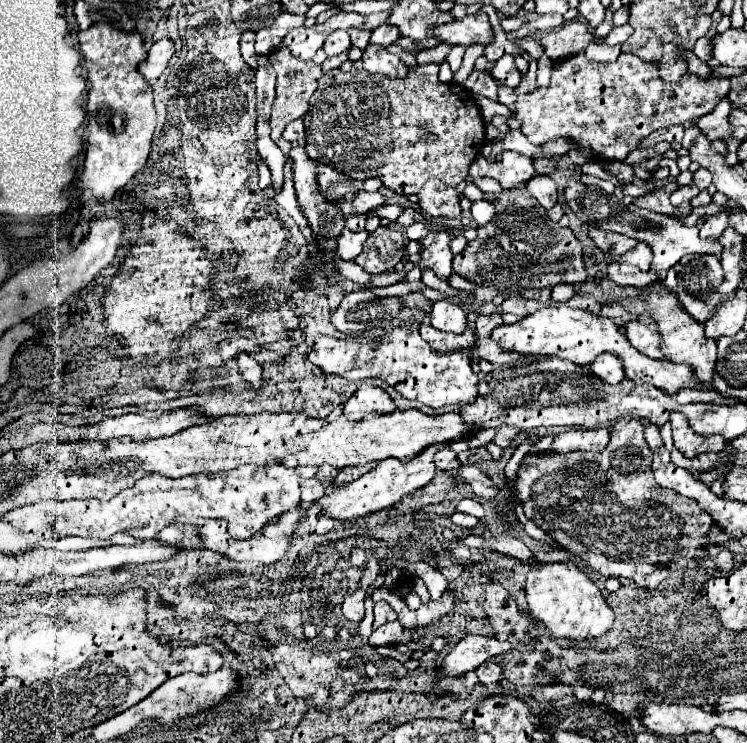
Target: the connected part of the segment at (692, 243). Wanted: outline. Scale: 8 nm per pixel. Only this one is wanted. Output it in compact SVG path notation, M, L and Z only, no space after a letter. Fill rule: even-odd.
M571 179L565 187L565 199L567 205L573 209L573 213L587 225L603 231L615 231L623 233L627 237L633 237L637 241L645 241L651 251L653 251L653 263L651 269L657 273L665 273L671 265L675 265L683 255L687 253L707 253L721 257L723 245L719 239L699 239L699 237L689 237L683 231L683 221L679 217L669 217L669 215L659 215L649 209L639 209L635 203L625 205L623 201L617 201L611 195L605 195L599 187L583 185L579 179Z

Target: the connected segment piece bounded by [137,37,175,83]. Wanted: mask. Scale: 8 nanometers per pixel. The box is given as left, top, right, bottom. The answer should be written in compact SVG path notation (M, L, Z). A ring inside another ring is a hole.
M169 37L159 39L157 43L153 43L153 47L149 49L149 55L145 61L139 63L139 73L147 79L147 83L155 83L157 77L165 71L171 55L175 53L175 45Z

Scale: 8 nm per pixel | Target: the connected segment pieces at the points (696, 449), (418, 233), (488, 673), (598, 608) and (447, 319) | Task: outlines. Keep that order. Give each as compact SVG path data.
M673 413L669 417L669 423L673 427L673 441L675 447L685 455L685 457L695 457L699 453L707 451L721 451L725 447L725 439L721 435L711 435L711 437L701 437L697 435L691 427L689 421L681 413Z
M413 223L407 227L407 237L417 239L423 245L421 261L417 263L417 267L429 267L435 271L437 277L447 281L447 277L453 273L451 269L453 255L449 251L449 243L453 239L451 231L449 229L431 231L423 223Z
M487 659L475 673L477 673L477 677L483 685L491 685L491 683L497 683L501 679L503 667L501 667L501 663L497 663L493 659Z
M547 563L541 569L531 569L525 581L525 595L531 615L543 621L553 637L571 641L597 639L613 625L613 611L601 591L575 563Z
M439 299L439 301L433 301L431 325L439 331L463 333L467 329L467 315L465 315L463 307L455 305L453 301Z

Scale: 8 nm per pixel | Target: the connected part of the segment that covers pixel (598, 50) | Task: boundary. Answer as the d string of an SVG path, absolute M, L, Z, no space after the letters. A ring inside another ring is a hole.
M591 43L591 45L587 45L587 49L585 49L587 59L599 61L599 63L611 63L611 61L615 61L615 59L619 57L619 53L621 53L621 45L611 47L611 45L605 45L605 43L601 43L601 45Z

